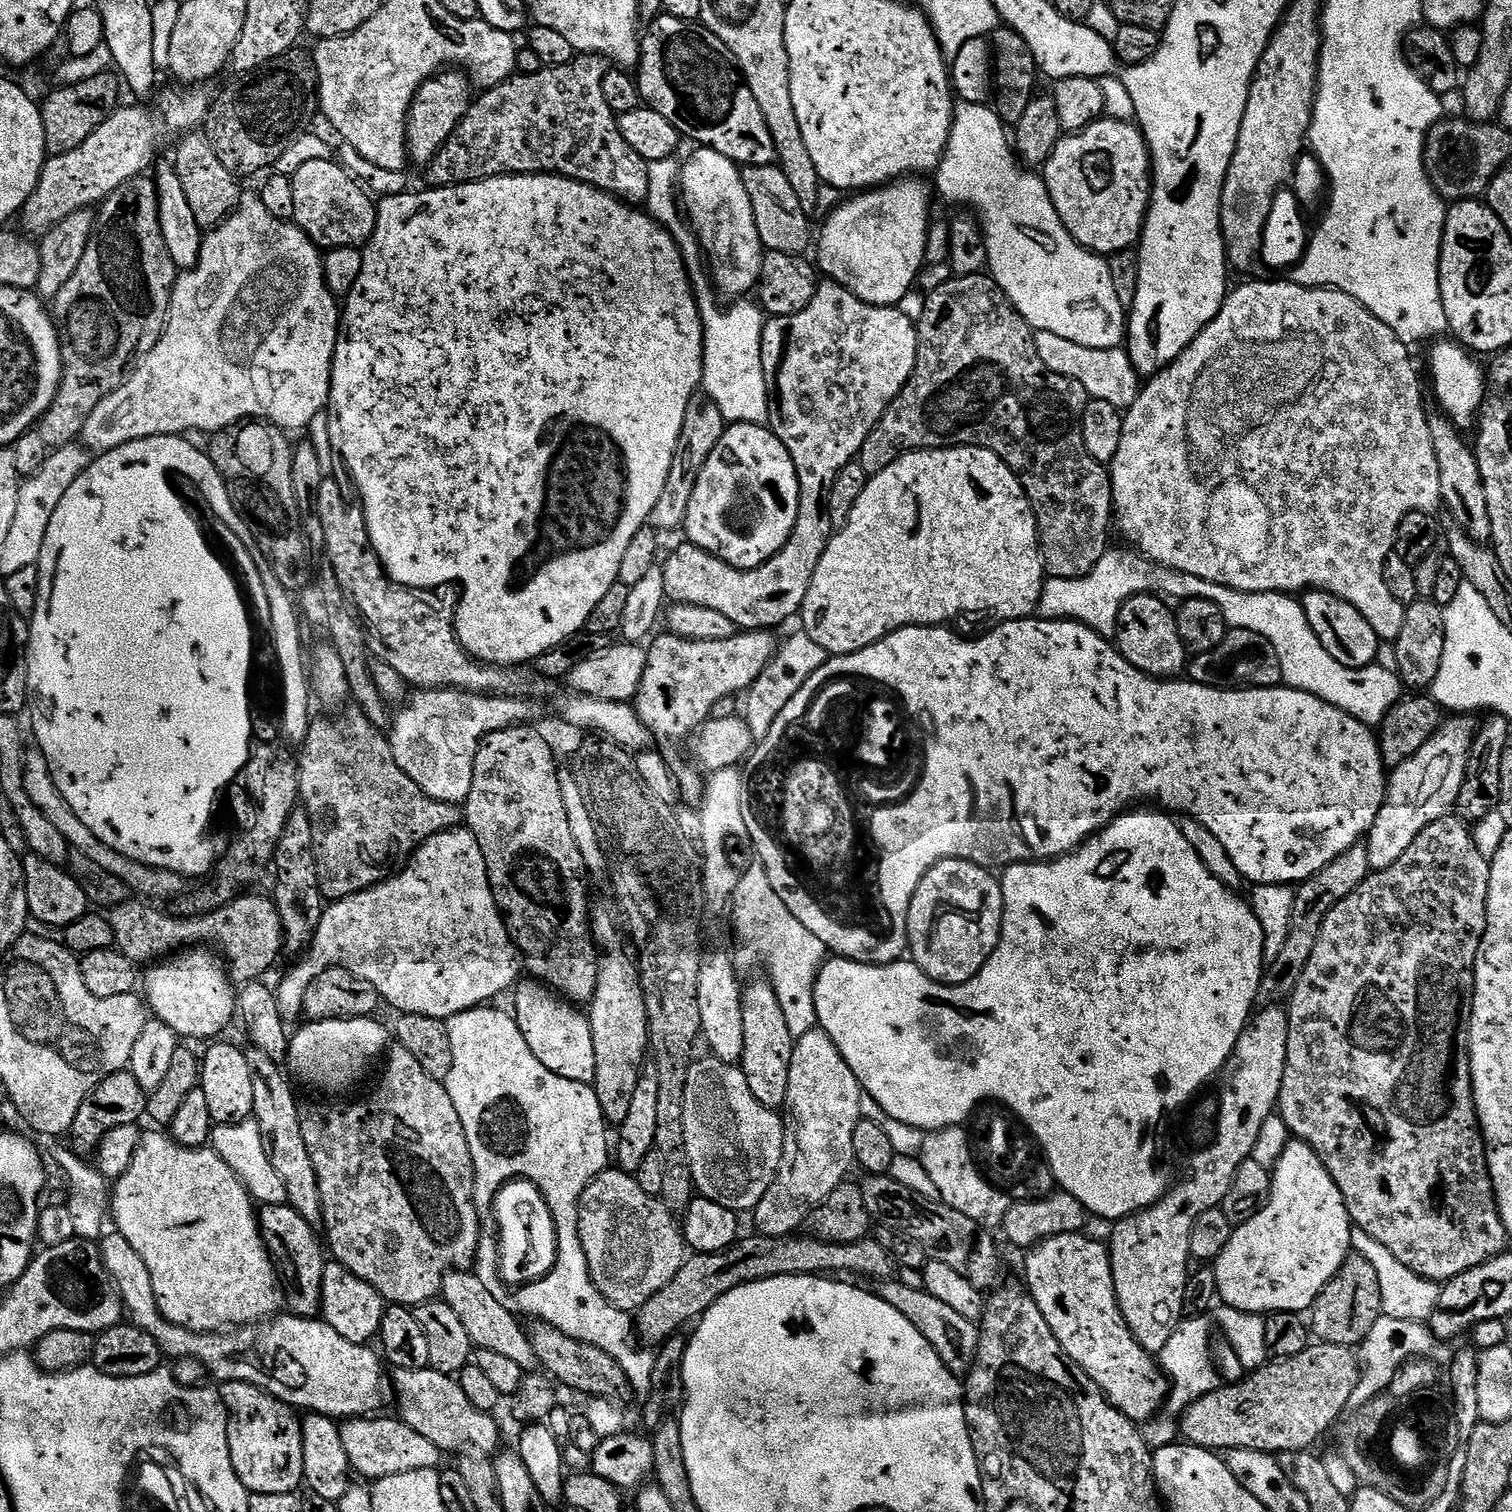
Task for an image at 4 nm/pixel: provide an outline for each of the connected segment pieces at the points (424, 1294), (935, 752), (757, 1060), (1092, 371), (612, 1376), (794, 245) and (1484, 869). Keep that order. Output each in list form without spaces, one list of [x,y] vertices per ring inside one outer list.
[[[399,1046],[387,1053],[388,1065],[384,1068],[384,1077],[376,1084],[376,1089],[369,1094],[368,1100],[361,1104],[307,1104],[301,1103],[300,1121],[302,1122],[302,1138],[306,1138],[306,1150],[310,1150],[310,1162],[314,1162],[314,1174],[318,1178],[318,1188],[324,1203],[324,1227],[328,1232],[326,1244],[334,1255],[335,1263],[346,1266],[350,1274],[358,1274],[362,1282],[370,1282],[378,1294],[389,1305],[419,1306],[431,1304],[441,1295],[444,1276],[453,1270],[468,1270],[477,1263],[482,1214],[476,1208],[476,1171],[470,1154],[470,1146],[466,1142],[466,1130],[462,1130],[462,1118],[458,1118],[458,1110],[454,1110],[454,1102],[450,1102],[447,1087],[436,1080],[426,1070],[422,1070],[422,1062],[410,1054],[410,1050]]]
[[[1029,618],[1027,620],[1005,620],[999,626],[993,627],[981,643],[970,642],[962,638],[954,638],[950,630],[914,630],[899,628],[886,638],[874,642],[865,648],[855,649],[848,656],[832,656],[820,669],[815,670],[808,681],[802,686],[782,710],[779,720],[773,724],[766,743],[776,744],[782,740],[782,730],[790,727],[790,722],[808,708],[808,700],[820,692],[820,684],[828,680],[828,676],[844,676],[844,672],[860,672],[860,676],[876,676],[876,680],[888,680],[892,688],[900,688],[904,692],[904,700],[912,704],[912,712],[928,724],[928,776],[924,776],[924,788],[916,792],[916,800],[908,800],[904,808],[892,808],[892,812],[880,812],[876,816],[876,824],[880,824],[880,844],[884,844],[884,904],[892,908],[892,916],[896,916],[896,932],[892,936],[868,936],[868,932],[840,932],[812,900],[808,900],[808,892],[792,880],[792,872],[784,868],[784,860],[780,860],[780,852],[776,852],[776,844],[760,832],[760,824],[756,820],[746,820],[746,830],[751,847],[756,847],[759,863],[763,864],[766,874],[770,874],[770,886],[774,886],[774,894],[786,902],[786,910],[810,930],[828,947],[833,957],[853,960],[859,964],[895,964],[901,959],[900,955],[908,952],[908,915],[910,902],[922,882],[922,878],[930,869],[943,860],[970,860],[972,863],[989,870],[1003,870],[1009,864],[1025,862],[1043,862],[1057,856],[1067,856],[1076,851],[1089,836],[1101,832],[1107,824],[1111,824],[1117,816],[1129,811],[1135,800],[1153,800],[1153,805],[1167,810],[1169,813],[1184,812],[1189,820],[1196,820],[1222,846],[1226,846],[1226,854],[1238,866],[1241,877],[1249,880],[1249,885],[1257,884],[1291,884],[1299,886],[1305,880],[1318,874],[1330,862],[1334,862],[1346,850],[1361,843],[1367,837],[1368,831],[1374,826],[1374,818],[1378,818],[1378,810],[1384,805],[1384,793],[1388,791],[1388,776],[1384,767],[1384,759],[1380,753],[1380,742],[1377,733],[1371,727],[1358,722],[1350,714],[1338,710],[1338,706],[1330,706],[1324,697],[1306,694],[1297,688],[1281,686],[1279,688],[1211,688],[1208,684],[1195,684],[1187,678],[1157,678],[1139,672],[1121,654],[1119,648],[1111,639],[1097,634],[1076,620],[1046,620]]]
[[[767,979],[756,980],[743,989],[744,1025],[746,1026],[746,1046],[742,1067],[750,1082],[750,1091],[762,1106],[783,1109],[788,1102],[790,1090],[790,1068],[796,1040],[790,1034],[782,1002]]]
[[[1036,332],[1035,337],[1038,358],[1042,358],[1042,362],[1050,370],[1054,370],[1054,374],[1062,374],[1062,378],[1082,382],[1082,390],[1086,390],[1091,399],[1110,402],[1110,406],[1127,410],[1139,398],[1142,377],[1123,347],[1087,348],[1049,332]]]
[[[541,1322],[532,1325],[534,1325],[533,1328],[527,1329],[528,1338],[533,1344],[534,1354],[537,1355],[539,1365],[551,1376],[553,1381],[561,1380],[566,1387],[581,1392],[584,1398],[621,1402],[620,1400],[630,1396],[626,1374],[622,1370],[622,1366],[618,1366],[618,1362],[610,1354],[598,1350],[598,1346],[590,1346],[586,1342],[567,1337],[554,1325]]]
[[[776,164],[744,168],[744,185],[746,194],[754,206],[754,226],[758,226],[758,238],[768,252],[781,252],[791,256],[807,253],[808,224],[810,217],[802,210],[786,174]]]
[[[1449,814],[1442,817],[1438,822],[1426,826],[1426,830],[1422,830],[1422,834],[1418,834],[1418,838],[1414,838],[1410,850],[1406,850],[1406,854],[1402,854],[1402,858],[1398,858],[1398,862],[1394,862],[1394,866],[1390,866],[1381,872],[1372,872],[1358,886],[1358,890],[1346,894],[1346,898],[1342,898],[1342,902],[1338,902],[1338,906],[1334,906],[1334,910],[1330,910],[1330,914],[1326,914],[1326,922],[1322,922],[1318,942],[1314,945],[1314,954],[1310,954],[1310,962],[1306,962],[1306,970],[1302,974],[1302,978],[1298,978],[1298,986],[1292,991],[1286,1004],[1288,1045],[1286,1046],[1286,1070],[1282,1078],[1278,1114],[1286,1122],[1289,1133],[1295,1139],[1310,1145],[1314,1154],[1318,1154],[1318,1158],[1322,1158],[1326,1170],[1330,1170],[1330,1178],[1334,1178],[1334,1186],[1338,1186],[1338,1190],[1342,1190],[1342,1198],[1346,1202],[1346,1210],[1350,1214],[1353,1225],[1361,1228],[1366,1234],[1370,1234],[1370,1238],[1374,1238],[1374,1242],[1382,1242],[1382,1246],[1386,1246],[1386,1250],[1390,1250],[1390,1254],[1394,1254],[1394,1258],[1398,1258],[1398,1262],[1402,1262],[1402,1266],[1414,1270],[1414,1274],[1418,1274],[1422,1278],[1437,1282],[1450,1281],[1458,1274],[1462,1274],[1482,1262],[1493,1260],[1495,1256],[1499,1256],[1501,1252],[1509,1247],[1508,1240],[1510,1240],[1510,1234],[1502,1222],[1500,1211],[1496,1205],[1496,1195],[1492,1189],[1492,1179],[1488,1173],[1488,1154],[1484,1150],[1484,1136],[1480,1132],[1480,1119],[1476,1113],[1472,1075],[1470,1074],[1470,1054],[1468,1053],[1468,1035],[1472,1025],[1472,999],[1474,998],[1474,974],[1472,970],[1476,966],[1482,934],[1486,930],[1486,922],[1488,921],[1489,890],[1490,860],[1489,857],[1482,854],[1482,850],[1478,850],[1478,846],[1472,837],[1472,828],[1461,820],[1459,815]]]

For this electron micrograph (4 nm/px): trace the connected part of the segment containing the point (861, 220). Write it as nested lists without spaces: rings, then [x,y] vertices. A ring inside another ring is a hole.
[[[901,178],[893,180],[891,184],[886,184],[871,190],[861,191],[853,200],[845,199],[843,203],[837,205],[826,219],[823,221],[824,229],[820,232],[820,245],[816,248],[815,263],[818,265],[819,271],[825,277],[831,278],[844,288],[849,288],[858,298],[862,298],[868,304],[877,304],[883,308],[896,306],[899,300],[908,292],[913,291],[914,285],[917,283],[917,276],[921,269],[925,267],[924,250],[926,248],[926,238],[928,237],[928,229],[930,227],[930,219],[928,220],[928,192],[930,196],[930,188],[923,184],[920,178]]]

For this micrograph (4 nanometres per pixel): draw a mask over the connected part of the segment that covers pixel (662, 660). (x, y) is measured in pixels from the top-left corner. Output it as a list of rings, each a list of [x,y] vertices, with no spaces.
[[[744,630],[725,641],[687,640],[665,635],[657,635],[651,641],[646,674],[634,701],[636,714],[649,732],[664,740],[687,741],[708,723],[714,706],[722,702],[722,698],[748,692],[778,649],[778,640],[768,630]]]

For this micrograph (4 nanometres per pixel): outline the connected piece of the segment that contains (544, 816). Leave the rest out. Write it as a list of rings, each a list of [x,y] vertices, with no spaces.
[[[532,726],[507,728],[485,736],[474,758],[474,782],[463,805],[462,816],[468,831],[478,838],[478,846],[482,846],[492,893],[527,971],[529,968],[537,981],[564,1000],[584,1006],[596,996],[600,956],[592,934],[594,908],[588,905],[589,881],[582,854],[578,854],[578,842],[574,842],[574,833],[566,818],[560,774],[547,738],[539,736]]]

